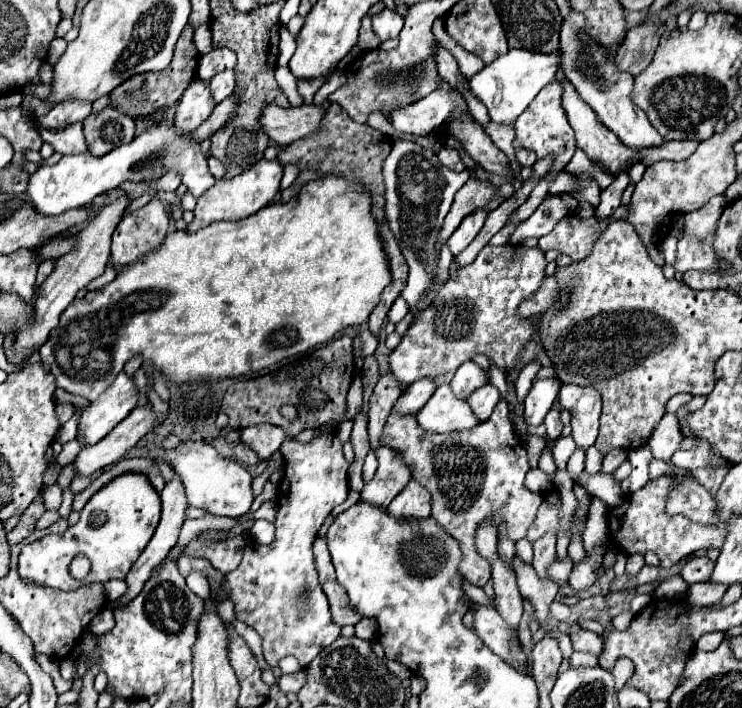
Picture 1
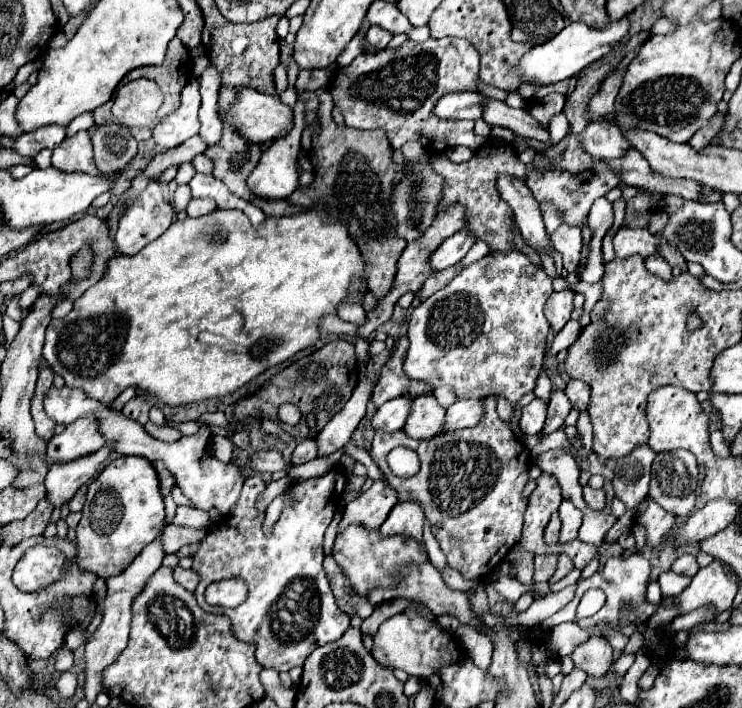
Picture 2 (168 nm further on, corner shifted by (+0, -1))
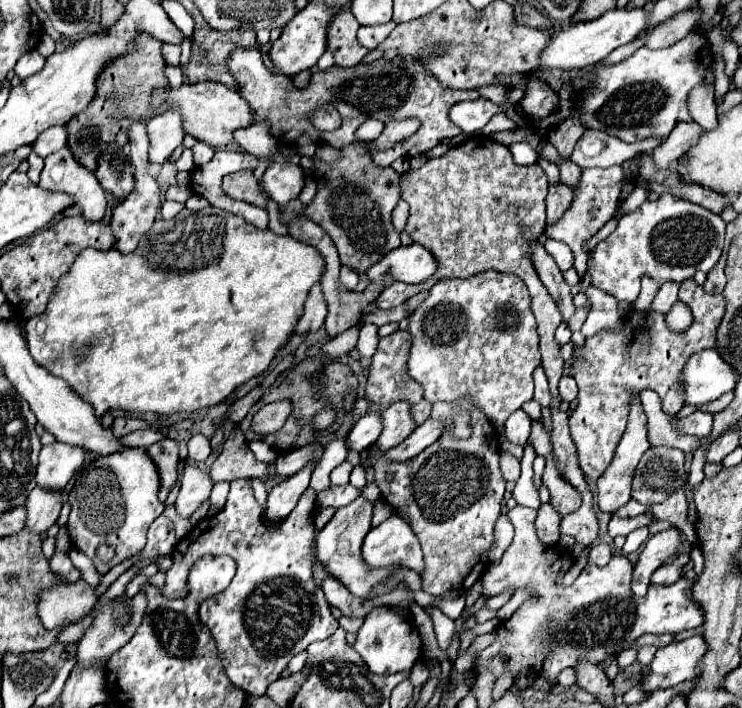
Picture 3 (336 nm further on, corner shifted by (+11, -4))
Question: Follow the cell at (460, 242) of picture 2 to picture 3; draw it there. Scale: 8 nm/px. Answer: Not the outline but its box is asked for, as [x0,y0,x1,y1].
[368,244,438,284]

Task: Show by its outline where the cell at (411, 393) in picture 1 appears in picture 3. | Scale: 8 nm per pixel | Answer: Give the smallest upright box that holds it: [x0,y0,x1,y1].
[346,412,382,452]

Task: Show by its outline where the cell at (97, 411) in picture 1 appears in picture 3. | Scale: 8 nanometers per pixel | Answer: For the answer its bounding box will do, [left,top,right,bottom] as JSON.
[36,442,84,490]

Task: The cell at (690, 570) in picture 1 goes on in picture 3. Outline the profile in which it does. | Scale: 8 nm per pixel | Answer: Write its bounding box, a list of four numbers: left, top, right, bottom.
[652,554,688,584]

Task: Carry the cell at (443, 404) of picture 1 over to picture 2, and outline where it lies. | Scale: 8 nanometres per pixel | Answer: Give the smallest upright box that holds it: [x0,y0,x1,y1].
[403,395,445,439]

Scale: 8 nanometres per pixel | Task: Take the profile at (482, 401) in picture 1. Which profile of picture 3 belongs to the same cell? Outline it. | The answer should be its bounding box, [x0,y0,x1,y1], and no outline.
[386,420,444,460]

